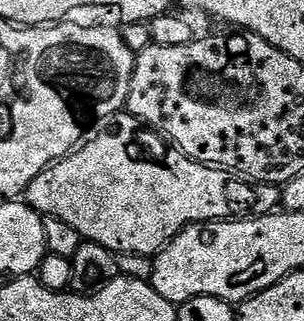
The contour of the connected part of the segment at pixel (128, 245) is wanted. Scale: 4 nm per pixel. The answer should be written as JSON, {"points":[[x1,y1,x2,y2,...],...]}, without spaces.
{"points":[[106,136,106,140,98,140,98,144,90,144,90,148,86,148,86,152,71,152,63,155,57,162,45,168,40,174,36,174,36,178,32,178,32,182,26,187,24,193,25,203,38,211,38,215,45,218,55,216,60,218,60,222,68,222,68,226,76,229,82,235,83,241,99,244,104,246,109,252,115,254,140,254,141,256,149,256,151,258,161,252,165,244,169,244,174,237,179,236,189,224,208,224,212,220,224,220,230,218,246,218,256,209,257,215,271,215,281,205,282,188,276,184,260,184,255,185,247,182,245,179,239,178,237,175,231,174,221,168,216,168,208,164,197,164,195,160,190,160,187,156,182,155,181,151,170,150,166,156,166,161,157,160,154,156,146,156,147,149,134,148,134,144,130,144,130,140,126,140,126,136]]}

